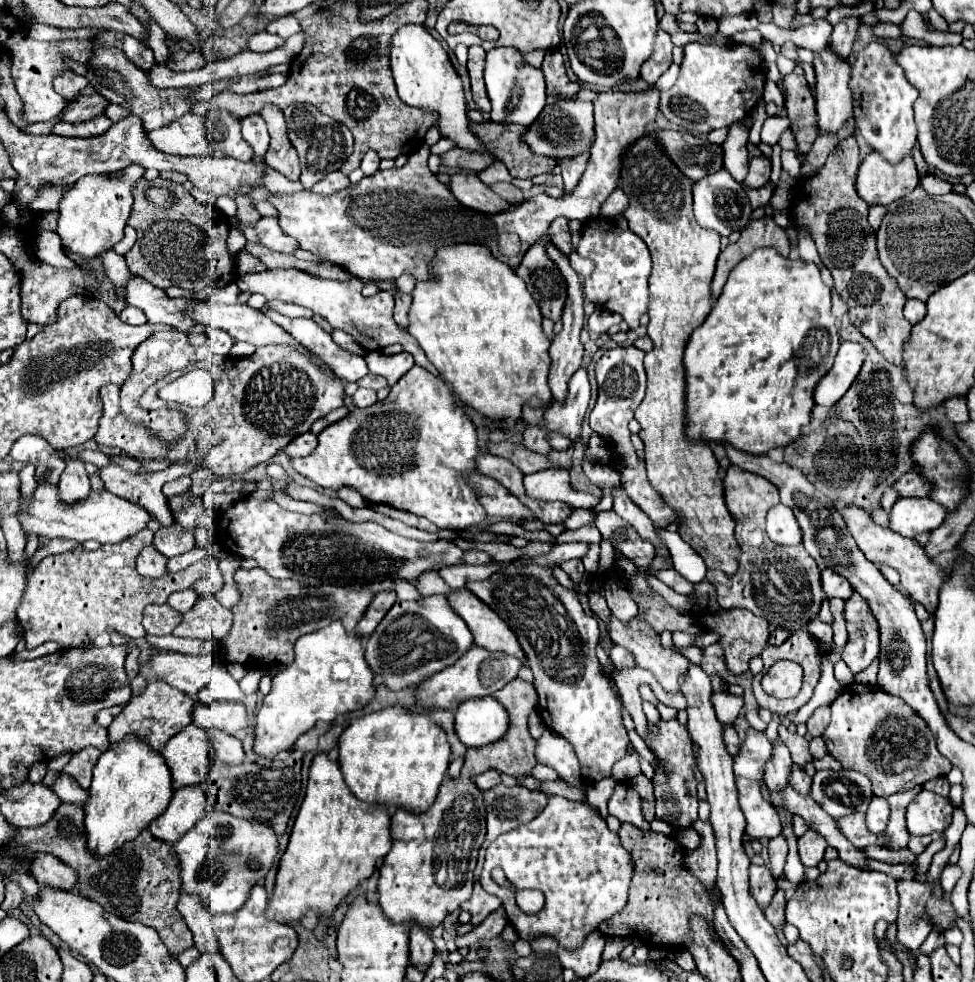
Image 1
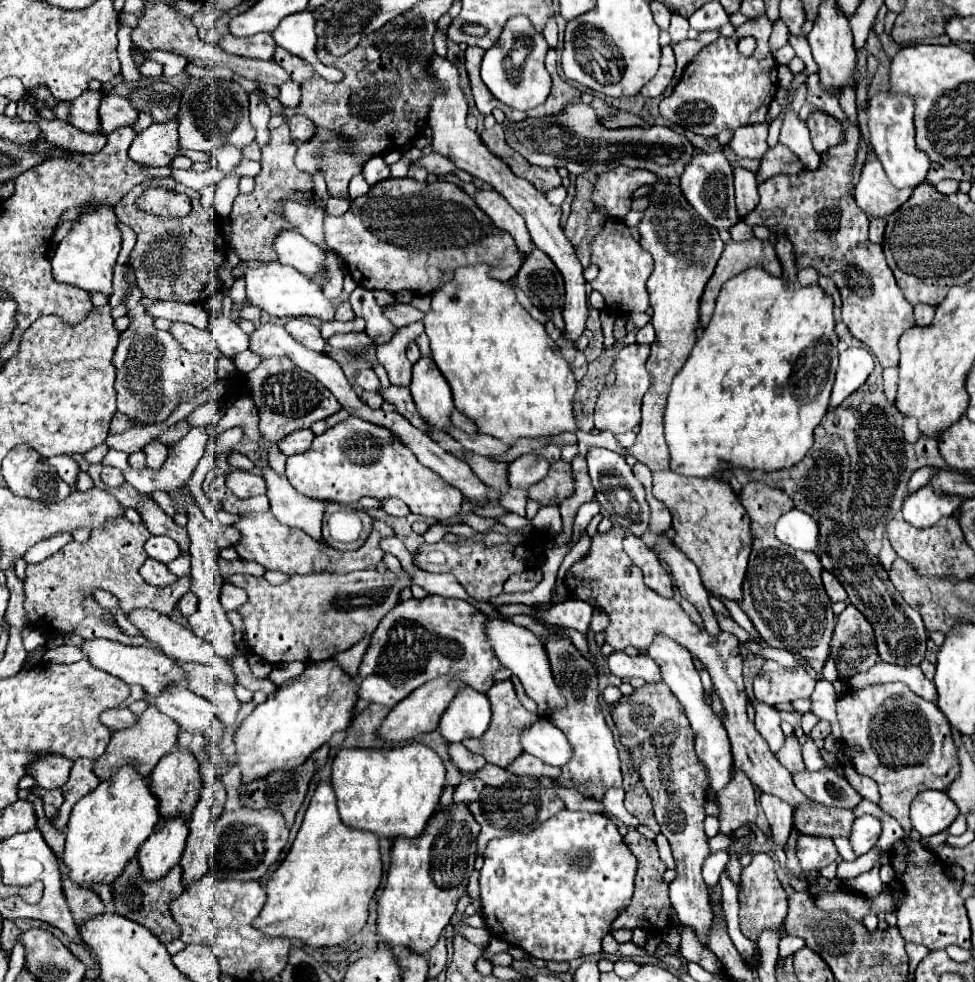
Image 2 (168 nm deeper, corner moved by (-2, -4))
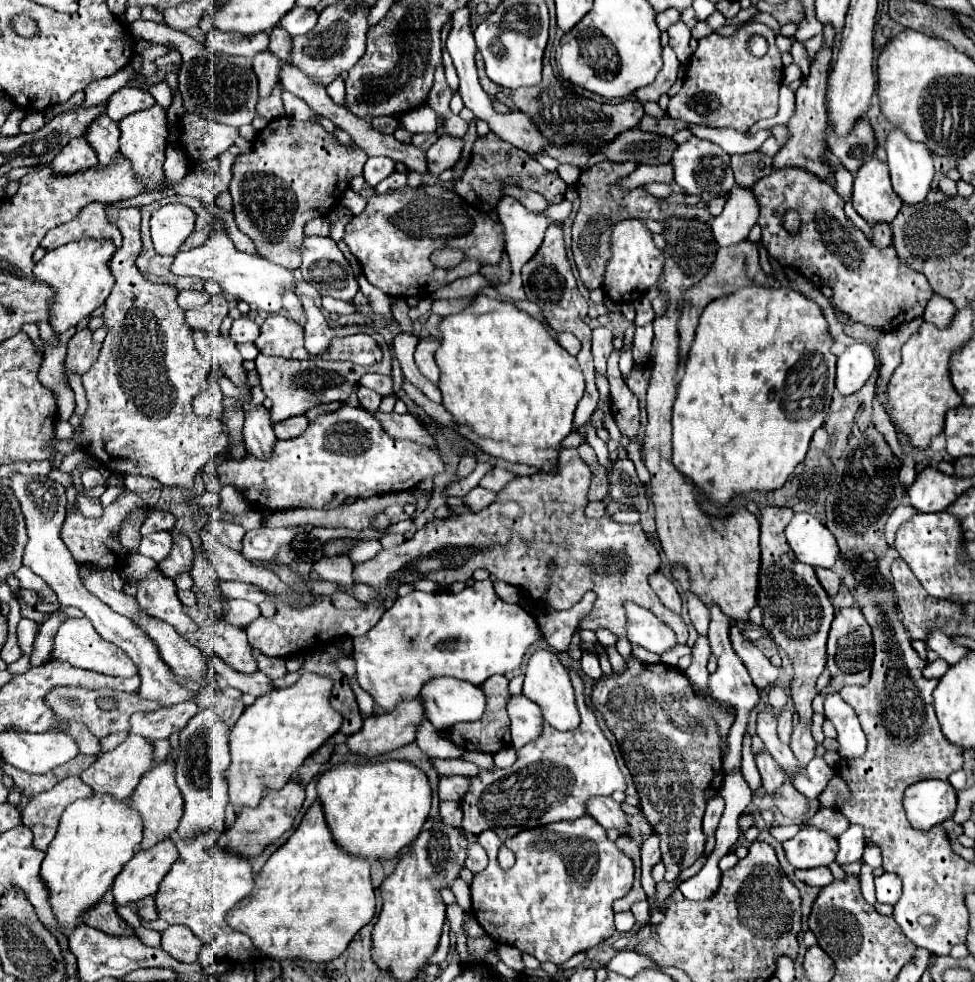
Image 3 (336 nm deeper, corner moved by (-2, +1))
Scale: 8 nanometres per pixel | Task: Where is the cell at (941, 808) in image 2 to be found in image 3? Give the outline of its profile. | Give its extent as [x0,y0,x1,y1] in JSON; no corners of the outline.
[903,779,957,831]

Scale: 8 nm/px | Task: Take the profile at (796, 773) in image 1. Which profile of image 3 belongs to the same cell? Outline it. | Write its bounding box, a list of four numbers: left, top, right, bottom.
[777,709,793,745]

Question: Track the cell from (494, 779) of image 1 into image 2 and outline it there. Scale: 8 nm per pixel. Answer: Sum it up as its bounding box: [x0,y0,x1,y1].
[453,780,485,804]

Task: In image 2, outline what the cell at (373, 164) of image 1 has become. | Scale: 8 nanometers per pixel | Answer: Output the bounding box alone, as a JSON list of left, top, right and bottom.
[363,156,389,186]

